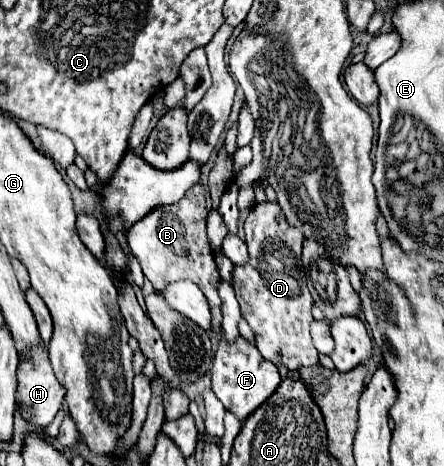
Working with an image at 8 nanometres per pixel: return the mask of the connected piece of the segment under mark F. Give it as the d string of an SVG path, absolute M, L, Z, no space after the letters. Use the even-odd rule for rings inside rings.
M244 337L236 339L234 343L226 343L226 339L220 341L220 347L212 361L212 391L222 401L222 405L240 421L246 421L246 417L278 389L280 381L282 379L278 367L266 361Z

